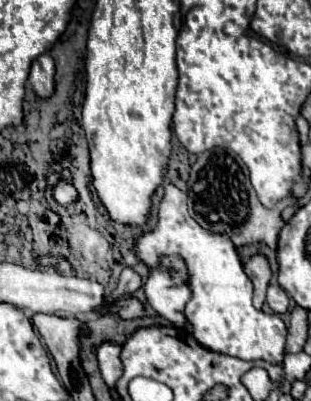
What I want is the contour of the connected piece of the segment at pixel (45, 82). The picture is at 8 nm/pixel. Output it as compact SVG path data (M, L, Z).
M42 53L36 57L30 69L28 81L32 83L36 95L50 97L54 91L54 61L48 53Z

